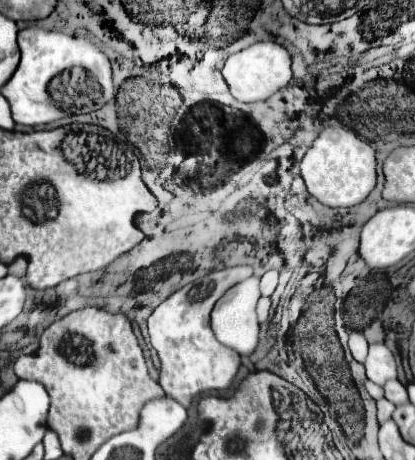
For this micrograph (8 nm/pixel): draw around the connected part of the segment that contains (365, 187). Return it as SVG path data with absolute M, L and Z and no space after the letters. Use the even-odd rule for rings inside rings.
M326 127L314 139L300 161L300 177L312 197L328 207L352 207L362 203L376 185L374 147L346 127Z

